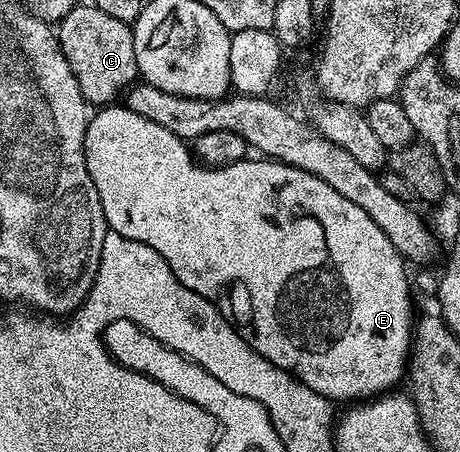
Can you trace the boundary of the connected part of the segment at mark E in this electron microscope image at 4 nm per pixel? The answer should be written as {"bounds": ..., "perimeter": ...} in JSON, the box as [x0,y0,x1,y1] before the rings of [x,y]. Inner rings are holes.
{"bounds":[84,105,414,404],"perimeter":[[[104,105],[100,111],[88,120],[86,137],[84,138],[84,156],[86,169],[90,173],[90,181],[94,181],[94,189],[98,189],[98,197],[102,205],[104,220],[109,231],[118,233],[130,241],[142,241],[142,245],[150,245],[154,253],[158,253],[170,265],[174,277],[186,285],[186,289],[194,289],[202,297],[206,297],[220,310],[222,317],[232,326],[266,361],[278,365],[278,369],[289,371],[298,381],[302,381],[314,393],[326,397],[337,404],[351,404],[353,401],[367,401],[393,390],[399,379],[403,380],[406,368],[410,363],[410,352],[414,338],[414,314],[412,315],[412,295],[408,292],[408,271],[403,255],[394,249],[390,237],[370,221],[366,209],[358,209],[354,201],[346,201],[338,189],[330,189],[326,181],[314,177],[297,167],[278,163],[267,157],[245,157],[226,163],[222,167],[213,167],[199,162],[189,144],[179,139],[170,129],[162,129],[154,121],[146,121],[146,117],[138,117],[138,113],[123,105]]]}

